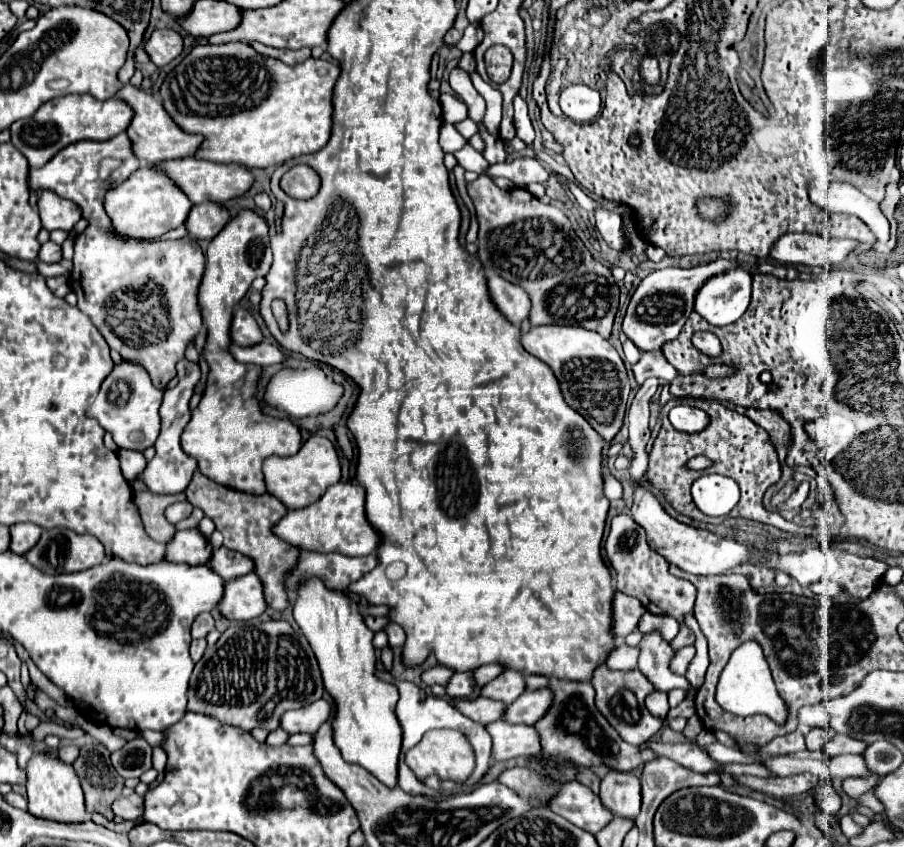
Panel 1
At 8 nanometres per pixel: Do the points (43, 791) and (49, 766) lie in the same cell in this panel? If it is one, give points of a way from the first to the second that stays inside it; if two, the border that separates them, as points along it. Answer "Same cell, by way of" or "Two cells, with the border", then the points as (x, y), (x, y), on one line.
Same cell, by way of (44, 782)

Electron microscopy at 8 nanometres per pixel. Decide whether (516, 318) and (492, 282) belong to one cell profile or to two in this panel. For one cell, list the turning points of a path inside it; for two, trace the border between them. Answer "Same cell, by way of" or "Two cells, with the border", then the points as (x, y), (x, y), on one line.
Same cell, by way of (502, 302)

